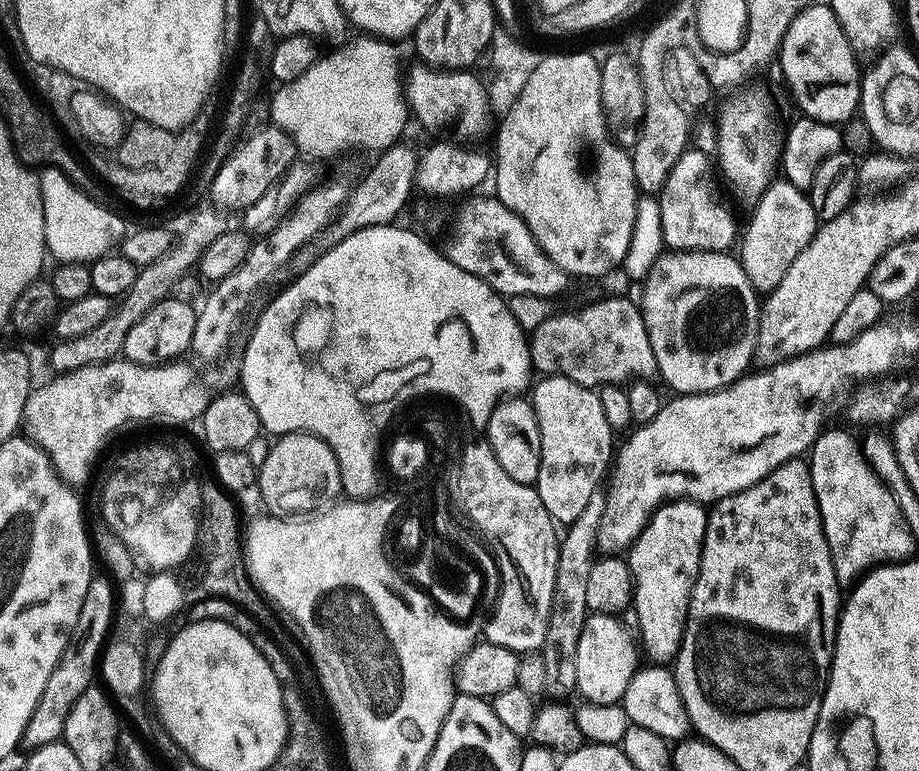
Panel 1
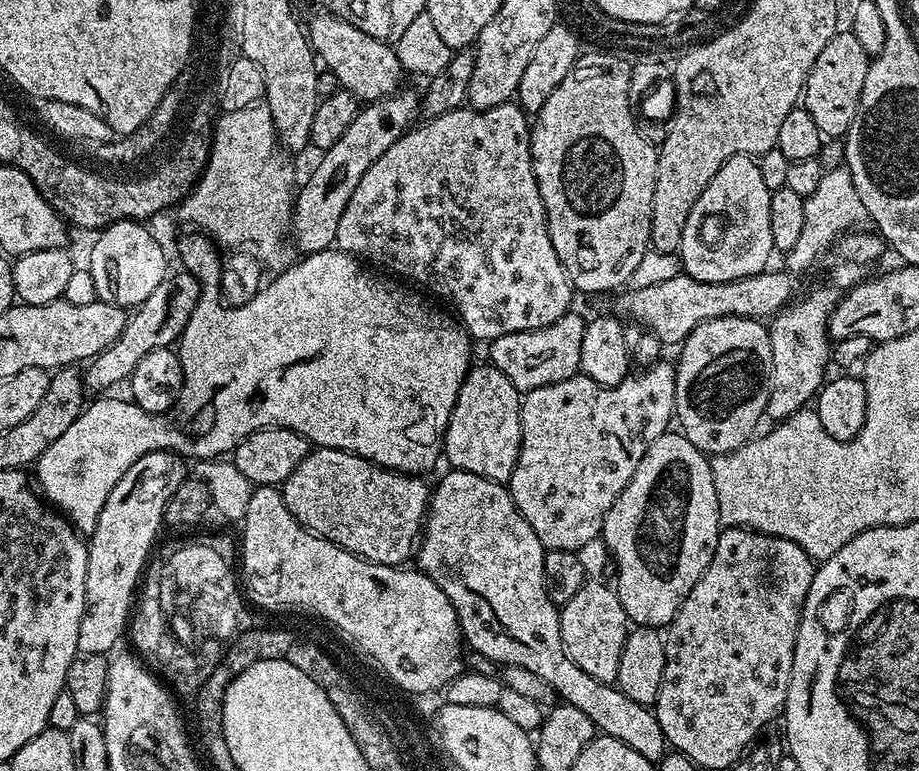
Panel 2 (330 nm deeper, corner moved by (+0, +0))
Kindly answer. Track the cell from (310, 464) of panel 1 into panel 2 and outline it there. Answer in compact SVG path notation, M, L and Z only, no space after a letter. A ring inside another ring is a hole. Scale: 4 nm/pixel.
M316 448L284 480L282 495L290 514L308 532L372 564L404 566L413 559L428 514L430 488L422 481L377 468L349 452Z

